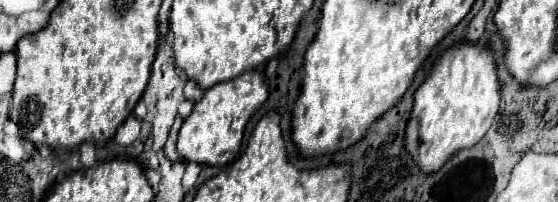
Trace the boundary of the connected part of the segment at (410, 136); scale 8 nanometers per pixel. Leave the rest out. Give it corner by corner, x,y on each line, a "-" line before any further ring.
462,43
448,49
414,93
414,109
406,125
404,147
424,173
438,171
454,153
476,145
492,125
500,105
500,83
490,49

